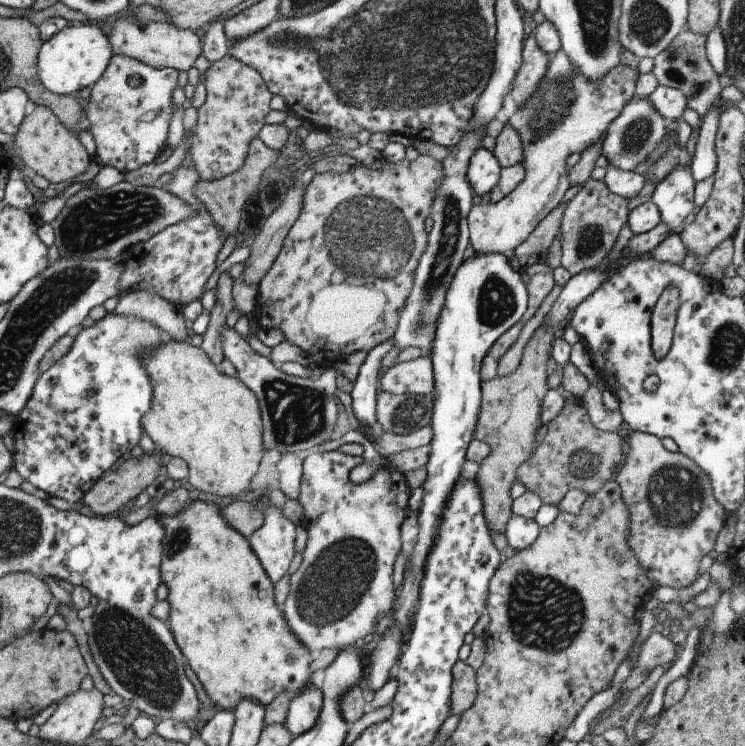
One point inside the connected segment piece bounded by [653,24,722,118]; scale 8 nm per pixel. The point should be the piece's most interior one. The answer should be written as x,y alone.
683,65

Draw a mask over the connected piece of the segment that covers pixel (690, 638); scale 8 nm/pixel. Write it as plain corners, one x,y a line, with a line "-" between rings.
699,630
689,631
680,657
674,661
673,666
668,667
669,671
665,675
659,676
658,682
650,692
652,696
664,696
667,685
681,676
688,675
688,670
691,670
697,654
698,636
700,636

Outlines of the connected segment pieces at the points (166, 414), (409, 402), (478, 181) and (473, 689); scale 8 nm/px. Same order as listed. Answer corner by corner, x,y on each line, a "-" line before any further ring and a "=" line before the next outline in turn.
168,335
162,337
162,344
156,346
156,348
152,348
152,352
150,352
150,350
142,350
141,347
137,350
136,356
138,356
140,364
144,364
144,370
148,372
148,378
150,378
152,384
152,406
150,406
150,410
148,410
142,420
140,420
142,430
152,439
157,451
172,457
182,458
182,460
186,462
188,466
188,478
186,478
186,481
190,487
199,492
205,491
222,497
228,496
228,498
232,499
236,498
236,496
251,500
257,499
260,494
255,494
255,492
250,490
250,482
252,482
252,478
256,476
260,466
260,460
262,460
262,456
264,456
266,450
264,450
264,446
262,446
262,418
260,416
260,408
256,394
253,394
252,390
249,390
248,386
246,386
240,378
230,377
219,371
218,367
210,362
206,352
204,352
201,347
193,346
190,343
189,340
176,340
176,338
172,338
172,336
=
379,391
376,396
378,428
396,435
408,435
430,425
433,396
394,395
=
486,148
476,150
472,162
468,164
468,182
475,193
480,196
490,194
500,182
502,168
496,156
=
462,660
454,666
452,682
452,713
463,713
466,707
477,698
477,671

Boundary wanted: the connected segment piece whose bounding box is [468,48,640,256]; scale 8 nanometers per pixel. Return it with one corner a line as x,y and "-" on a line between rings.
562,48
549,58
548,72
538,82
538,88
534,96
524,104
524,108
518,108
509,119
510,124
518,130
524,146
524,170
526,178
512,190
508,196
499,202
490,204
476,204
468,214
470,253
478,256
482,254
513,255
513,251
540,224
556,206
559,206
566,191
570,188
569,170
566,168
566,158
574,152
584,152
592,146
592,142
600,140
616,116
620,114
624,104
634,97
635,85
639,78
639,72
634,67
620,64
608,70
608,74
600,82
588,82
586,78
577,77
573,73
574,66
568,60
568,56
562,52

